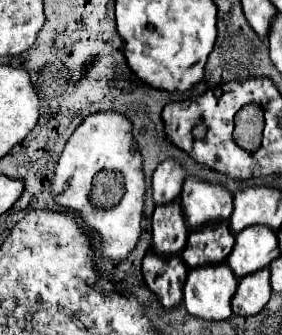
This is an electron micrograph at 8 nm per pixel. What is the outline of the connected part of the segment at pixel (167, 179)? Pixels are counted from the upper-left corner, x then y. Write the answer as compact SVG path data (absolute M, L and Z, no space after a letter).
M173 160L161 162L151 180L155 204L175 202L181 194L183 180L185 180L185 170L177 162L173 162Z

